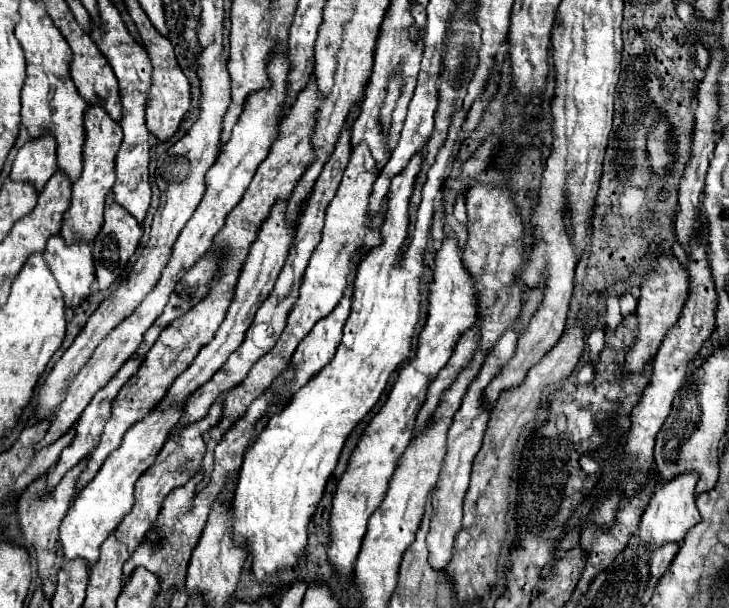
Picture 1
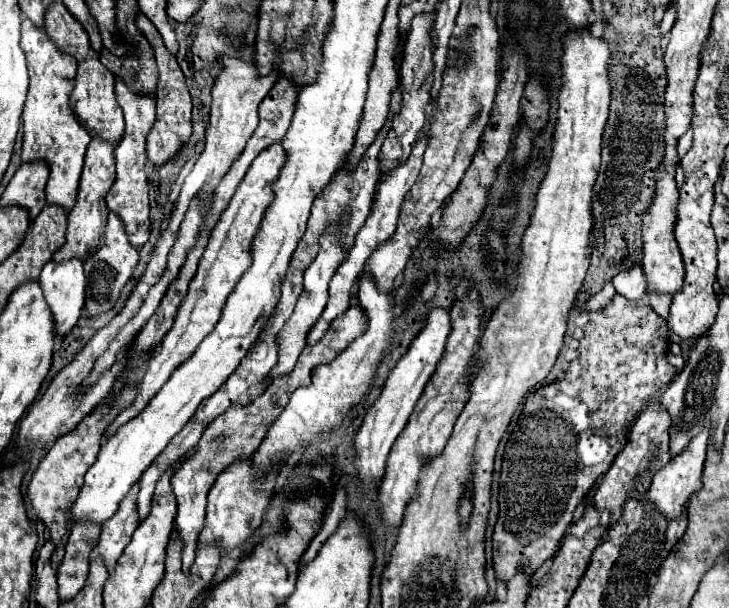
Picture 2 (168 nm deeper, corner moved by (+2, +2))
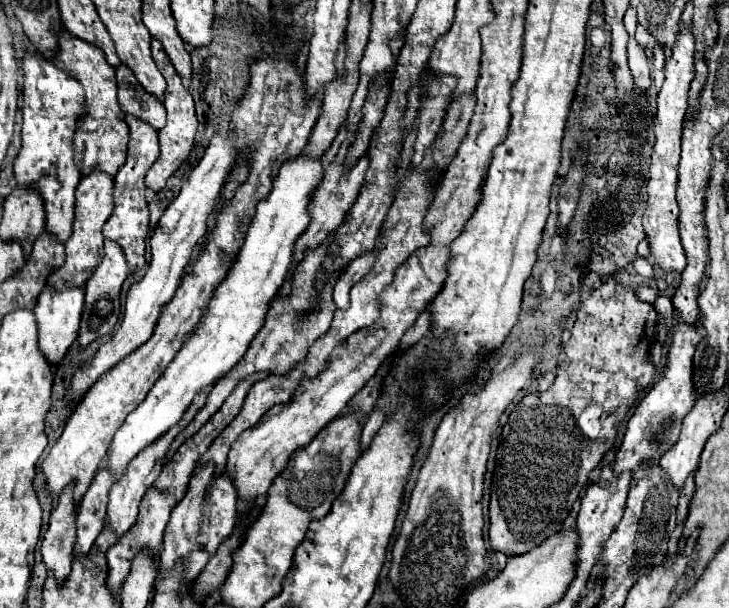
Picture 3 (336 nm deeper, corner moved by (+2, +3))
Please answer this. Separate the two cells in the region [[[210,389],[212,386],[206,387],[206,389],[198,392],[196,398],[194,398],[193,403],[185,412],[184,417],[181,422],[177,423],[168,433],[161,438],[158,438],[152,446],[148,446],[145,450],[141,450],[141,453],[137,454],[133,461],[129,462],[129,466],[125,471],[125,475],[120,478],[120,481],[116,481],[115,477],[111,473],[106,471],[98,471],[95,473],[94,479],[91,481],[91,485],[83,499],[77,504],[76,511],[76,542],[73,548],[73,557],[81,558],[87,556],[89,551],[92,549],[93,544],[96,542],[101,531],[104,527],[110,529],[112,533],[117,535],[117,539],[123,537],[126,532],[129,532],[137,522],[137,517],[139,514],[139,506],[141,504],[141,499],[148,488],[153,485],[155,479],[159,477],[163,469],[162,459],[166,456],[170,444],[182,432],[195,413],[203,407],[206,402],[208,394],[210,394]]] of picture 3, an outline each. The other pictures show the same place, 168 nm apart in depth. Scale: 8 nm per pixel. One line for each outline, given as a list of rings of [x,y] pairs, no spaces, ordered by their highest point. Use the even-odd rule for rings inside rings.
[[[208,386],[206,389],[201,390],[201,392],[198,392],[192,405],[189,406],[189,409],[185,412],[181,422],[178,422],[177,426],[174,426],[171,430],[168,430],[168,433],[165,433],[163,437],[158,438],[152,446],[148,446],[145,450],[141,450],[141,453],[137,454],[137,457],[129,462],[125,475],[120,478],[120,481],[116,481],[116,483],[110,488],[104,527],[110,529],[112,533],[115,533],[117,539],[123,537],[126,532],[129,532],[135,522],[137,522],[141,499],[145,492],[147,492],[148,488],[153,485],[155,479],[159,477],[159,473],[161,473],[163,469],[162,459],[166,456],[170,444],[172,444],[176,436],[189,425],[189,422],[191,422],[195,413],[203,407],[208,394],[210,394],[210,389],[212,389],[212,386]]]
[[[98,471],[85,496],[77,504],[74,559],[87,556],[96,538],[104,530],[108,495],[114,483],[116,479],[111,473]]]

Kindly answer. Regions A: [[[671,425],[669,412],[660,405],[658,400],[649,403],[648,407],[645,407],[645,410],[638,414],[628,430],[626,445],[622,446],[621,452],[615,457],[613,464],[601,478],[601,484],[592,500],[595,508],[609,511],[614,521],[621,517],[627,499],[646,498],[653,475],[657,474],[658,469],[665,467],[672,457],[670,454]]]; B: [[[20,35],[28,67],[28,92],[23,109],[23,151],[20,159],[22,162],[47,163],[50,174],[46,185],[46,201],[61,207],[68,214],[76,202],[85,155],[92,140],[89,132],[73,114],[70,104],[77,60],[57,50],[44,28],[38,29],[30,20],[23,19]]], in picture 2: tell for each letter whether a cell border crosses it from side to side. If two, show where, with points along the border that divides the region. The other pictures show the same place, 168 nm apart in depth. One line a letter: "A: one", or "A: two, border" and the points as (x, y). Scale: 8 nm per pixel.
A: one
B: one

